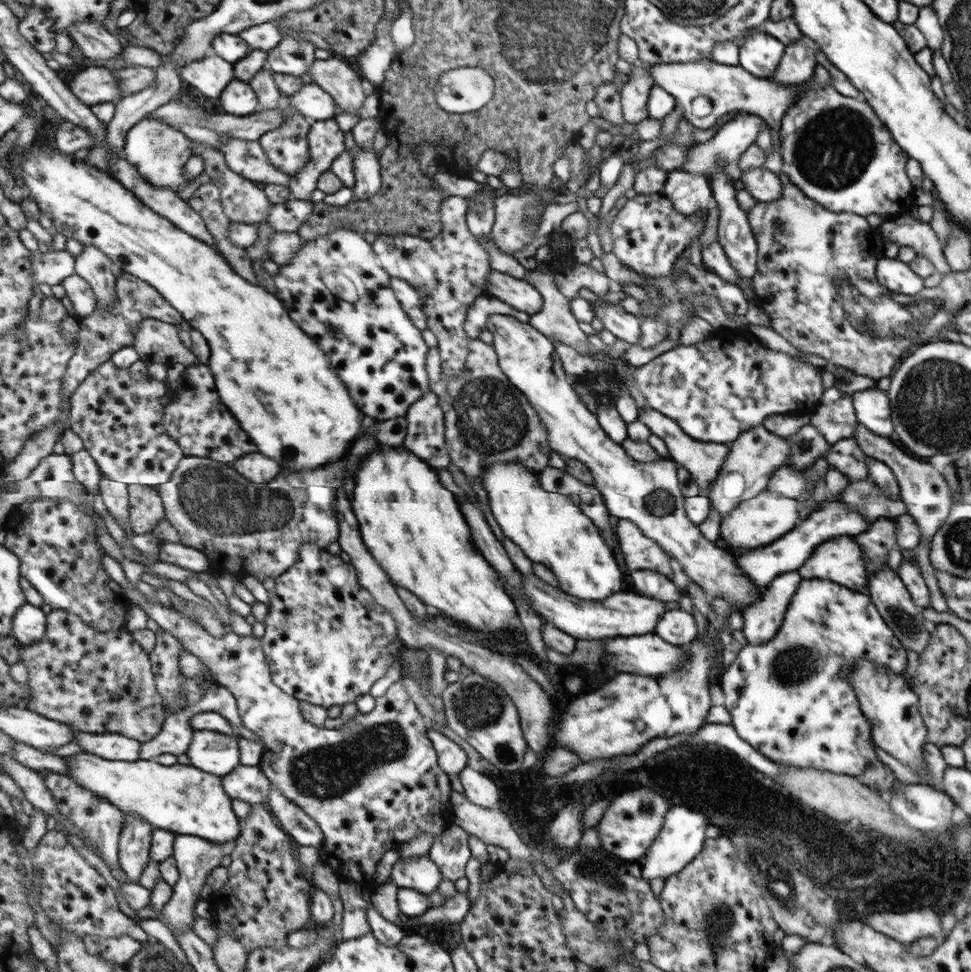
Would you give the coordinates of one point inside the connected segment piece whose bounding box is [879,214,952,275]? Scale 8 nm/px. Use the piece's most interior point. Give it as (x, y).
(906, 231)

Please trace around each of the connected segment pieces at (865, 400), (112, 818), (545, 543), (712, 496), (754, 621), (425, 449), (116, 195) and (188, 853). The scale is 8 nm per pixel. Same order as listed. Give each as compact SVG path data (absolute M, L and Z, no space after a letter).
M878 389L861 390L854 393L853 407L858 421L877 435L890 438L894 426L892 400L888 400L886 391Z
M40 770L40 773L46 778L48 788L54 791L56 801L60 803L60 813L82 829L83 834L90 839L92 846L97 848L98 854L107 864L125 871L122 867L121 842L122 831L126 827L126 812L110 799L98 795L92 789L83 787L70 776L48 770Z
M520 461L498 462L485 467L481 484L504 537L519 546L532 562L549 568L558 579L558 588L579 599L594 601L604 600L622 588L622 572L597 526L568 496L543 490L536 472Z
M763 425L754 426L742 432L738 439L730 443L725 464L711 485L707 496L713 509L720 514L721 522L743 501L751 500L765 491L772 474L777 469L788 465L791 457L790 443L784 437L768 432Z
M798 571L778 575L765 588L761 600L743 610L742 631L748 645L764 645L781 630L785 612L788 611L803 579Z
M431 390L411 404L405 415L408 432L403 445L434 470L447 469L451 465L444 436L444 416L438 397Z
M41 140L30 146L20 164L10 164L10 169L26 179L26 183L32 187L32 198L40 203L42 212L52 218L60 233L67 238L76 238L85 245L96 245L113 258L117 270L134 273L153 284L182 312L193 329L204 333L214 350L209 365L217 378L220 396L246 432L254 436L262 453L302 472L317 470L331 465L328 462L344 459L350 442L358 438L360 422L366 416L358 410L358 402L350 394L346 382L338 378L340 374L328 353L293 319L277 294L250 282L229 264L221 251L204 240L198 240L198 237L150 208L122 181L98 166L86 164L85 160L75 160L74 154L50 148Z
M178 834L175 844L175 857L179 862L181 870L180 882L174 887L175 894L171 897L170 902L164 906L164 915L166 925L172 929L172 933L179 936L186 929L193 929L194 917L196 914L196 904L202 899L202 890L208 884L210 874L224 864L224 856L233 854L236 850L238 841L228 841L226 843L216 843L201 836L191 834Z

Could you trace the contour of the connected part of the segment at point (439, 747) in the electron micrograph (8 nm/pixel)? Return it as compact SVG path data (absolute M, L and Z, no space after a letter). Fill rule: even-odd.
M427 726L427 736L433 748L437 751L438 764L446 771L446 774L458 774L468 764L466 752L438 730Z

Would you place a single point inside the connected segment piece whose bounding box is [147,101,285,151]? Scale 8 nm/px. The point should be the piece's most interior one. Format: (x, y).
(212, 129)

